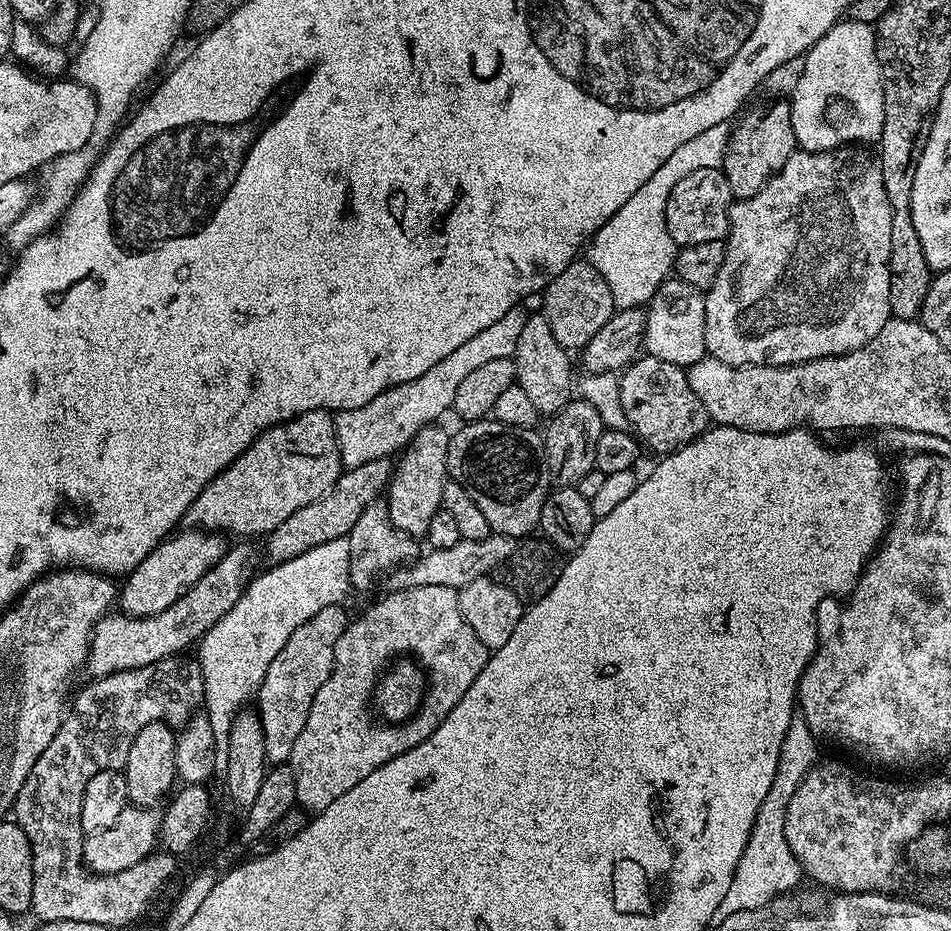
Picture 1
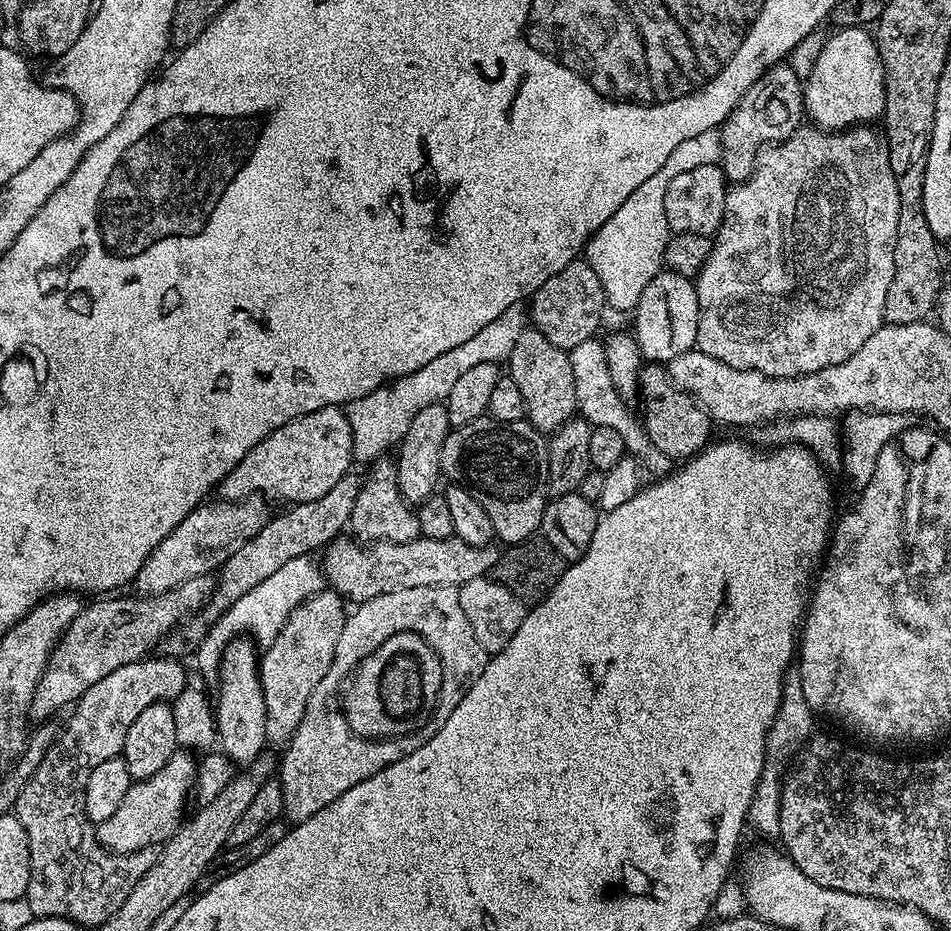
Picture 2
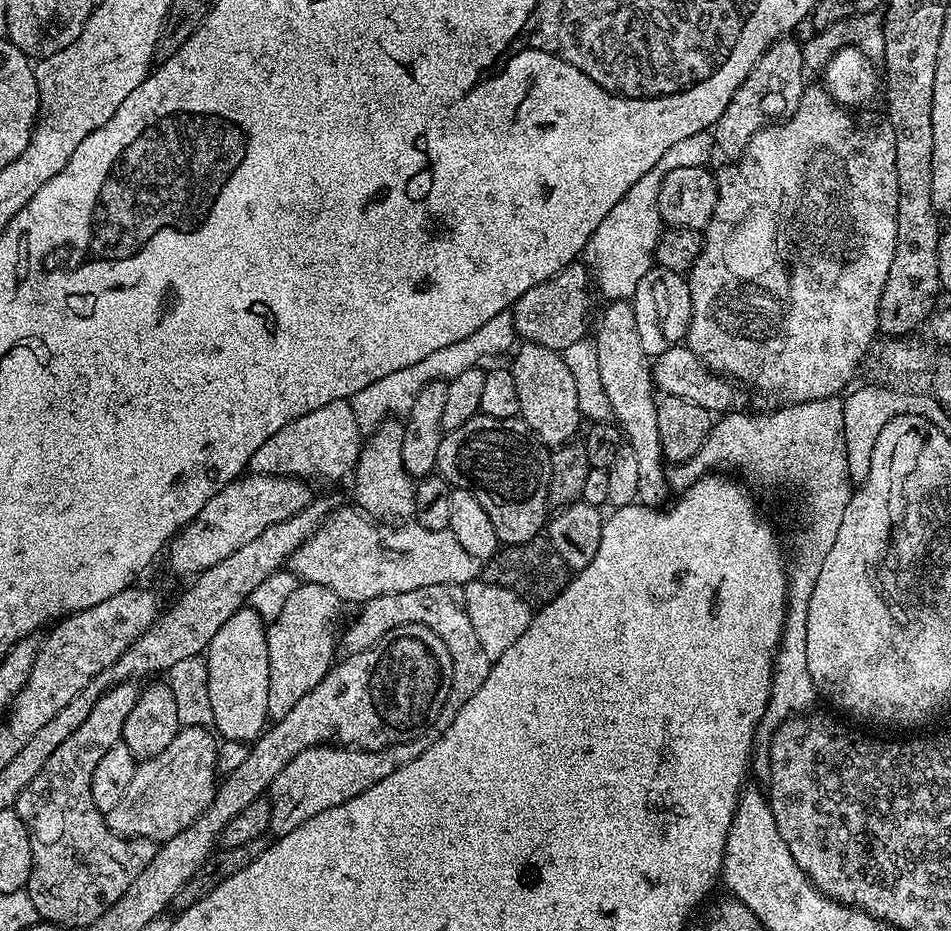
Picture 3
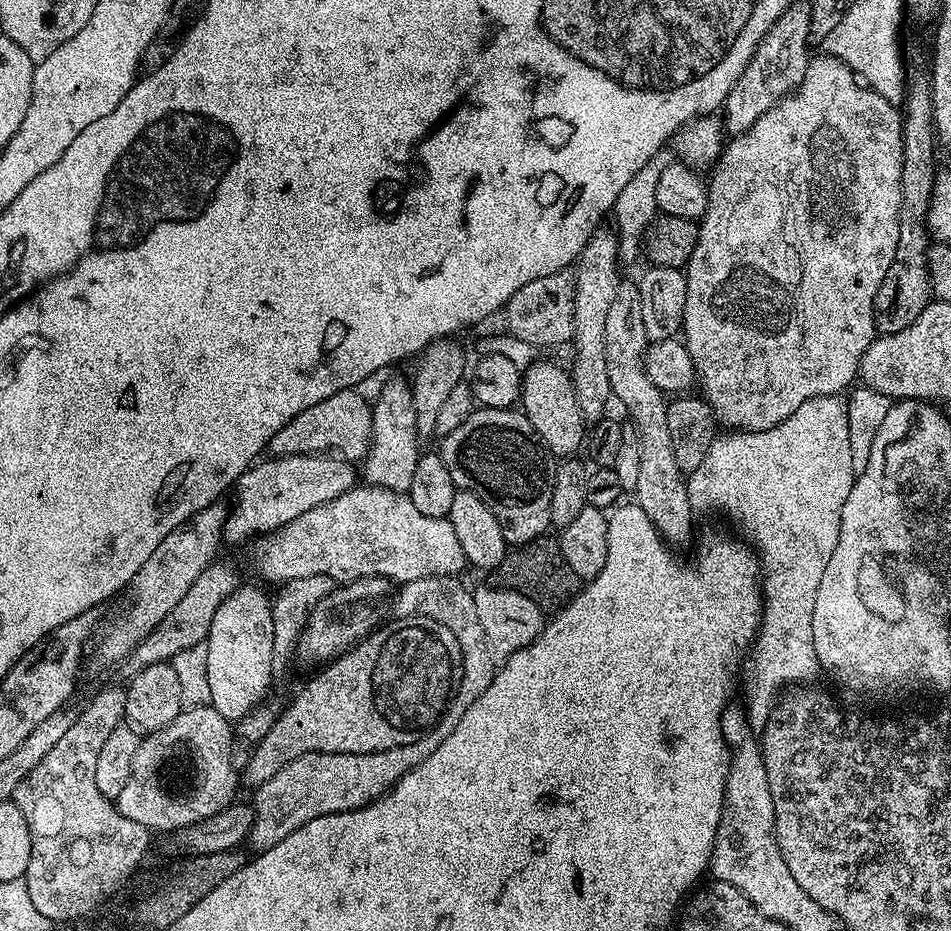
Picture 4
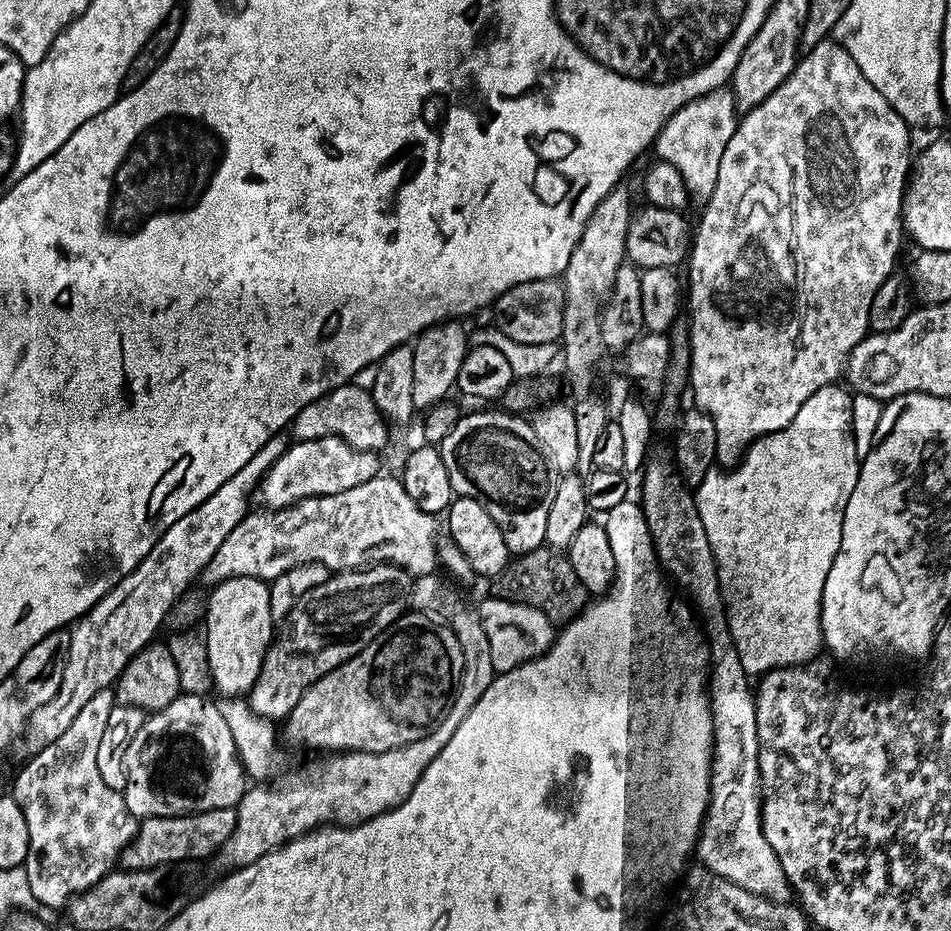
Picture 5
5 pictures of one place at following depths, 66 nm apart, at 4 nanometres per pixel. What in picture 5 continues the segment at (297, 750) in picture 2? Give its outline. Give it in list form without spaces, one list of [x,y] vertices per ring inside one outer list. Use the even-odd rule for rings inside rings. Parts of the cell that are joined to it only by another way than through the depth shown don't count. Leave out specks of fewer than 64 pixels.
[[[433,574],[415,577],[410,588],[411,607],[419,615],[445,624],[458,638],[458,646],[462,646],[464,665],[460,683],[456,685],[456,691],[439,722],[426,735],[418,738],[418,742],[410,742],[401,748],[385,752],[343,751],[339,754],[324,754],[321,760],[294,773],[285,784],[273,783],[269,786],[260,782],[249,787],[235,807],[234,834],[226,838],[218,851],[218,859],[224,870],[244,870],[251,864],[258,864],[263,856],[273,855],[283,849],[280,848],[283,844],[299,836],[307,837],[318,828],[361,824],[372,816],[395,808],[407,798],[418,778],[422,778],[426,766],[430,766],[441,750],[452,743],[466,714],[474,710],[478,698],[486,694],[486,688],[498,674],[490,658],[490,642],[486,639],[486,630],[482,630],[479,611],[464,601],[464,592],[455,583],[441,576]]]

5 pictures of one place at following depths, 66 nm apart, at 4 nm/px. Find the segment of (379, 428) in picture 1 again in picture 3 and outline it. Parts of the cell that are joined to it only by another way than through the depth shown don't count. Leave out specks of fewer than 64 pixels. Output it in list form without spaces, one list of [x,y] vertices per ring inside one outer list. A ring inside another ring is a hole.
[[[511,311],[494,314],[494,318],[490,318],[490,322],[486,322],[484,325],[478,326],[478,330],[474,330],[474,334],[470,334],[470,338],[462,338],[462,342],[454,342],[454,346],[445,346],[435,354],[430,354],[430,358],[422,358],[422,362],[414,362],[414,366],[394,370],[394,374],[386,374],[386,378],[378,378],[378,382],[370,382],[370,386],[366,386],[366,390],[358,390],[358,394],[354,394],[350,398],[361,433],[371,434],[377,426],[393,414],[407,414],[426,385],[453,380],[455,376],[462,374],[462,370],[477,367],[484,362],[480,360],[506,351],[513,343],[512,348],[517,340]]]

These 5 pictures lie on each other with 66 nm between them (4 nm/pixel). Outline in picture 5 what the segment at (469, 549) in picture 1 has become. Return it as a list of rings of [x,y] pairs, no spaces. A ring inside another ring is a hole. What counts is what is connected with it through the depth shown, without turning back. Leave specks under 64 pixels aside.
[[[387,474],[370,478],[370,482],[362,482],[362,486],[353,486],[350,490],[342,490],[340,494],[311,496],[305,500],[291,504],[289,508],[279,510],[249,511],[247,516],[226,534],[222,546],[200,573],[199,583],[215,586],[223,580],[235,576],[256,576],[265,582],[277,580],[286,570],[303,564],[321,564],[333,573],[346,572],[365,567],[369,564],[396,564],[413,577],[431,576],[437,571],[436,520],[433,513],[418,510],[414,506],[414,498],[406,494],[403,479]]]

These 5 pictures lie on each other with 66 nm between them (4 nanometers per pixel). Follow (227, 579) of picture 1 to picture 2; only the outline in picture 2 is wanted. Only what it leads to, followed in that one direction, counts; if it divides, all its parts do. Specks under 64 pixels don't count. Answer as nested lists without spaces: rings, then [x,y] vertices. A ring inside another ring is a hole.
[[[209,574],[186,582],[180,588],[172,588],[160,596],[143,594],[112,594],[107,598],[96,598],[92,605],[81,607],[78,618],[68,627],[52,657],[48,659],[46,670],[34,690],[30,716],[33,721],[44,722],[59,708],[67,709],[75,705],[94,682],[102,682],[106,674],[114,674],[130,662],[138,662],[149,655],[156,643],[171,636],[189,616],[199,613],[216,591],[217,577]]]

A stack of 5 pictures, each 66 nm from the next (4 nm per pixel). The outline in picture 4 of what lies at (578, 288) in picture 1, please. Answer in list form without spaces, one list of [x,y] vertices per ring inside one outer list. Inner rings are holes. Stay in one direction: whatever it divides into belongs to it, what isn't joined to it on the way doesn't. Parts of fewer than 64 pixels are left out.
[[[565,270],[526,282],[502,309],[508,323],[507,335],[532,343],[539,350],[552,348],[555,344],[567,345],[574,330],[575,276],[575,271]]]

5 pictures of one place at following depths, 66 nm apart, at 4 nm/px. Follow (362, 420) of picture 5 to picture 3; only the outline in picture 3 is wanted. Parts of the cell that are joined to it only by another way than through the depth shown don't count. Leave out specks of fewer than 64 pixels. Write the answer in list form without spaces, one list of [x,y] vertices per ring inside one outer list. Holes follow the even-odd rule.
[[[348,400],[326,402],[294,422],[286,422],[278,434],[266,438],[258,450],[254,450],[250,468],[262,476],[295,476],[305,482],[316,480],[340,480],[351,473],[360,456],[362,433]]]

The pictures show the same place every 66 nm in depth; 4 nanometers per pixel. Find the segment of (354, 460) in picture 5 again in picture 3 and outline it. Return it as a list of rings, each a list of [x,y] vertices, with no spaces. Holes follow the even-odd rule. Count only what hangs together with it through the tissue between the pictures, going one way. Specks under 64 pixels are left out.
[[[245,474],[238,480],[232,480],[196,516],[185,528],[180,529],[172,537],[167,549],[168,564],[180,576],[191,577],[193,574],[205,572],[210,566],[222,562],[222,558],[230,558],[234,550],[246,546],[253,538],[258,538],[266,526],[274,526],[274,522],[286,522],[286,518],[294,518],[298,510],[302,510],[314,498],[313,485],[295,476],[262,476],[259,474]]]

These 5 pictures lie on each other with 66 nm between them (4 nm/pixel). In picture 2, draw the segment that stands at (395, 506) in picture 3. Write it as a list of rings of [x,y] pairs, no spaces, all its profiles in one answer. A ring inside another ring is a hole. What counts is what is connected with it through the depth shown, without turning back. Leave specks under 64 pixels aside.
[[[380,458],[371,465],[368,477],[363,477],[358,494],[358,502],[354,502],[350,532],[360,542],[387,542],[389,544],[405,544],[420,536],[420,527],[415,511],[398,490],[396,466],[391,459]]]

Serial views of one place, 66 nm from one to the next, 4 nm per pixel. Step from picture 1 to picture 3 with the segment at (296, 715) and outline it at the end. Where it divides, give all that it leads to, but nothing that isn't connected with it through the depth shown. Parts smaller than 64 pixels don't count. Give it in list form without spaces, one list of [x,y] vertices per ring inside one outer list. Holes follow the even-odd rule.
[[[304,582],[296,587],[294,594],[290,594],[290,598],[286,598],[286,606],[282,606],[282,614],[278,614],[276,619],[267,625],[268,661],[270,662],[268,714],[273,721],[286,718],[286,714],[290,714],[290,710],[302,698],[306,698],[306,694],[310,694],[310,690],[314,690],[314,686],[318,686],[318,682],[322,682],[322,678],[326,678],[326,674],[334,667],[332,655],[335,654],[336,648],[338,652],[336,619],[340,616],[340,608],[342,608],[342,601],[338,598],[338,594],[334,594],[334,590]]]

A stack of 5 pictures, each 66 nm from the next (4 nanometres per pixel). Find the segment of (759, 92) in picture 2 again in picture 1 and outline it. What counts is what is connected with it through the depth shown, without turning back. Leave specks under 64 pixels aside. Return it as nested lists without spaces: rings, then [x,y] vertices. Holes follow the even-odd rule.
[[[784,98],[764,103],[768,104],[760,104],[757,108],[749,107],[735,121],[732,136],[728,139],[728,153],[724,156],[722,171],[726,182],[730,182],[730,190],[736,200],[745,200],[758,194],[758,190],[766,186],[775,172],[782,170],[784,163],[798,148],[794,138],[791,103]]]

